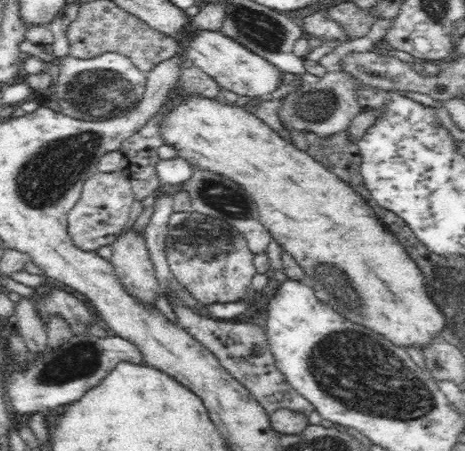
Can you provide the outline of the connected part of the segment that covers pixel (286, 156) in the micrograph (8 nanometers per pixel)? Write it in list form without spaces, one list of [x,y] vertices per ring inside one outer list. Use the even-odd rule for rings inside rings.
[[[198,95],[196,97],[183,98],[183,102],[178,107],[175,107],[170,113],[165,115],[161,130],[166,145],[174,147],[177,150],[179,158],[186,159],[195,168],[206,171],[210,170],[214,174],[226,176],[226,179],[230,179],[246,189],[247,194],[255,202],[259,221],[268,230],[272,239],[284,251],[291,254],[294,260],[304,268],[304,281],[312,285],[318,300],[321,300],[324,304],[329,304],[332,308],[336,308],[348,320],[356,320],[358,324],[362,324],[362,328],[370,328],[370,332],[382,334],[384,338],[388,338],[398,348],[410,348],[410,346],[414,346],[414,348],[422,349],[422,346],[432,344],[436,339],[440,339],[440,334],[445,328],[445,316],[442,315],[442,311],[438,308],[438,305],[434,304],[433,300],[430,300],[430,295],[426,292],[424,276],[422,276],[420,268],[408,256],[408,252],[396,240],[396,236],[392,232],[386,232],[384,224],[374,216],[374,212],[366,204],[366,200],[362,196],[358,196],[348,184],[344,184],[338,176],[334,176],[330,170],[323,166],[322,162],[316,161],[311,155],[296,148],[291,142],[283,140],[272,128],[269,128],[262,120],[258,119],[256,114],[248,113],[246,109],[242,109],[242,107],[230,104],[229,102],[222,103],[222,101],[216,101],[216,98],[198,97]]]

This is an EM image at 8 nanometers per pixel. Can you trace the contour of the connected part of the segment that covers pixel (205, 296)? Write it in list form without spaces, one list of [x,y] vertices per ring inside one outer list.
[[[177,212],[170,215],[168,247],[166,258],[177,283],[184,287],[196,300],[204,306],[217,302],[236,302],[250,290],[256,269],[252,263],[255,255],[246,244],[243,236],[235,228],[230,227],[224,218],[214,218],[206,214]]]

